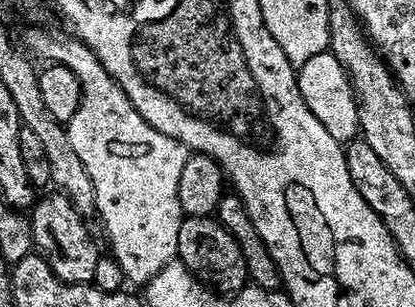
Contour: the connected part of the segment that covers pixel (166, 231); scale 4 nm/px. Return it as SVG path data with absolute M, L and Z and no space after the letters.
M39 25L32 27L35 28L27 35L26 50L32 56L40 55L52 64L67 66L82 87L80 105L71 120L65 124L69 145L73 145L77 157L81 157L81 165L85 165L85 173L89 173L89 181L93 181L97 219L103 222L103 227L111 238L110 254L122 267L128 284L145 285L154 275L161 273L161 269L165 269L165 265L172 262L179 253L177 233L181 233L185 214L178 197L178 186L189 156L188 148L165 133L153 129L153 125L143 120L141 113L137 113L137 109L105 69L105 65L101 65L99 58L84 43L74 37L58 39L57 36L42 31Z

